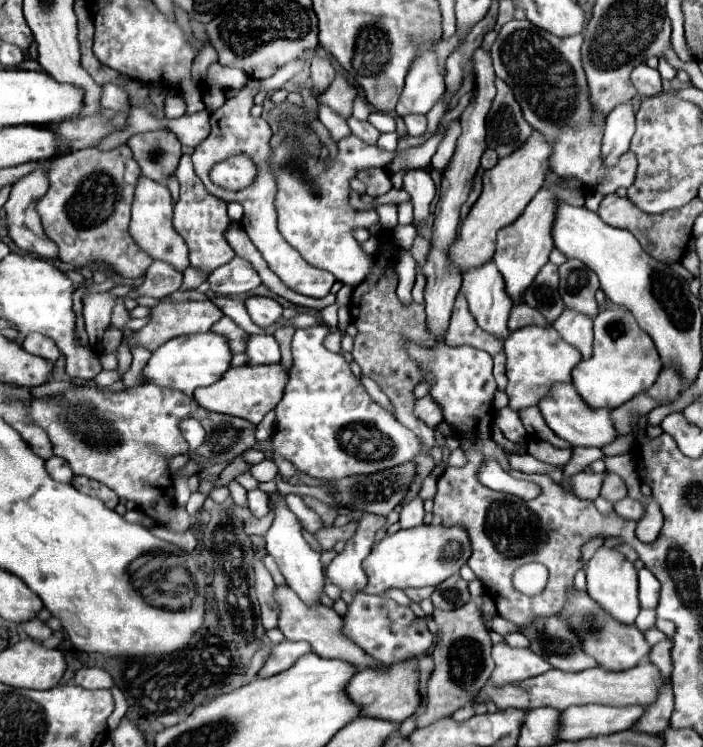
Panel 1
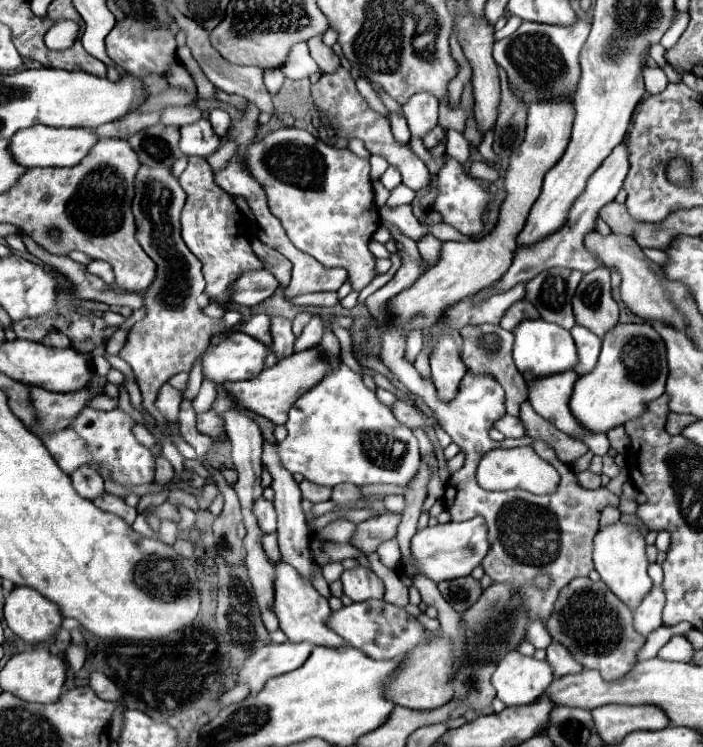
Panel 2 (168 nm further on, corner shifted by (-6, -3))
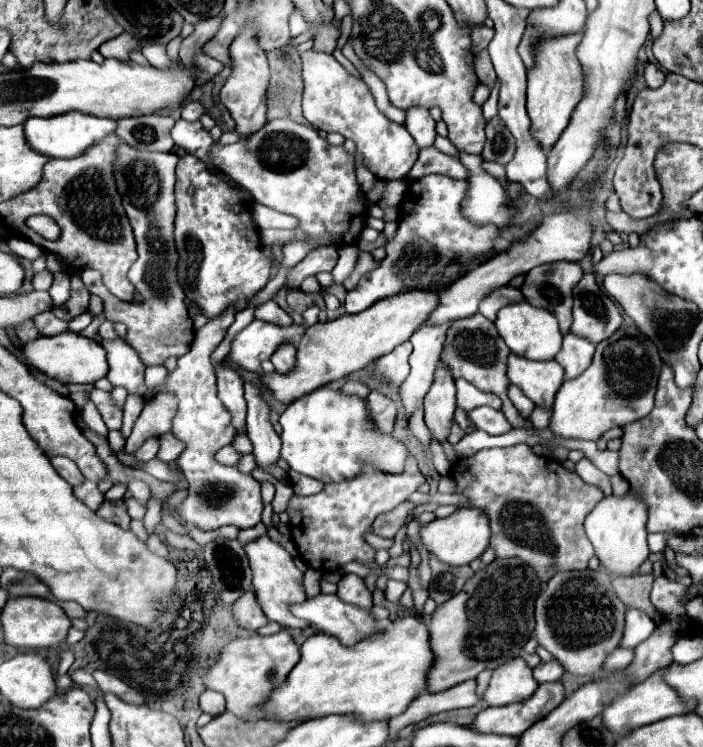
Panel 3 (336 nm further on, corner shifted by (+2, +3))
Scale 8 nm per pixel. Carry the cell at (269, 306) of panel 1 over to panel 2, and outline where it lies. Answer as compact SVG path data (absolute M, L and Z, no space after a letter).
M272 315L272 323L270 323L270 333L272 333L272 349L276 353L276 357L288 357L292 355L292 345L294 345L294 333L292 333L292 325L288 319L280 317L280 315Z

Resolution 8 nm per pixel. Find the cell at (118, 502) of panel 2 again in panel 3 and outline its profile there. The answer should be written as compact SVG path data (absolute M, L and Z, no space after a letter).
M104 501L102 507L100 507L100 511L98 511L98 515L100 515L102 519L106 519L106 521L118 525L118 527L122 527L124 531L130 529L130 517L128 517L128 513L126 513L124 501L114 501L114 503Z

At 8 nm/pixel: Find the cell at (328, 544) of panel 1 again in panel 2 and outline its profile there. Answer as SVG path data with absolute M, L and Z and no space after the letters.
M386 513L356 525L356 531L350 539L350 545L360 549L364 555L370 555L378 549L380 543L392 539L396 535L396 527L400 523L400 515Z

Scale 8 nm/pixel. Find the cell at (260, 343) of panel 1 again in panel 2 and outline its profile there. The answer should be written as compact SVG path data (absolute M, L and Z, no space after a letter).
M314 315L310 323L312 323L312 325L308 325L308 327L304 329L304 333L298 337L298 341L296 341L296 345L294 345L294 351L310 349L310 347L316 347L316 345L320 343L320 339L322 339L322 335L324 335L324 327L322 327L322 323L320 323L320 317Z

